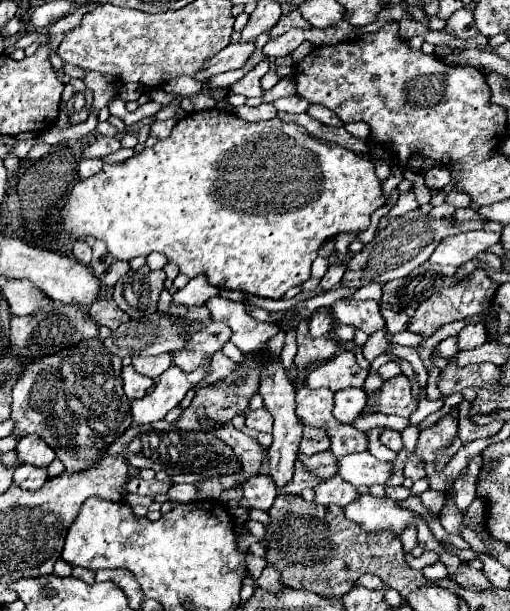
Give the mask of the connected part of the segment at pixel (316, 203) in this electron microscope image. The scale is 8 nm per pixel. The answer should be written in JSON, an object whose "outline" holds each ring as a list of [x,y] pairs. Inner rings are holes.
{"outline":[[[208,109],[208,111],[198,111],[190,113],[184,119],[180,119],[172,135],[166,139],[160,139],[154,147],[146,147],[144,151],[136,153],[134,157],[120,161],[120,163],[104,163],[102,169],[88,177],[78,181],[64,207],[56,209],[56,227],[62,235],[70,239],[86,239],[92,235],[94,239],[102,239],[108,247],[108,251],[118,259],[118,261],[130,261],[134,257],[146,257],[152,251],[158,251],[168,257],[170,263],[178,265],[180,273],[188,277],[198,277],[206,275],[208,283],[218,287],[218,289],[236,289],[244,291],[248,295],[258,295],[258,297],[268,297],[268,299],[280,299],[288,289],[302,285],[306,279],[310,279],[310,265],[318,257],[318,249],[332,237],[340,233],[362,233],[370,227],[370,215],[384,205],[384,197],[380,191],[380,179],[374,175],[374,163],[368,161],[364,155],[356,155],[340,145],[324,143],[320,139],[314,139],[312,135],[304,133],[300,125],[294,123],[282,123],[280,119],[270,119],[270,121],[258,121],[258,123],[248,123],[240,119],[234,113],[220,111],[220,109]]]}

